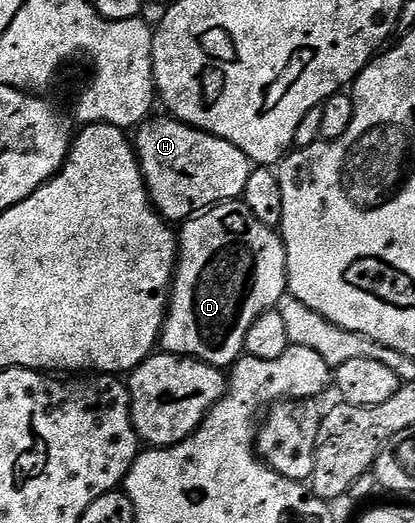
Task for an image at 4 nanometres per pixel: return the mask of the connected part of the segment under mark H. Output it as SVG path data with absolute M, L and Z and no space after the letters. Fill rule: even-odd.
M171 116L163 117L145 121L134 134L148 199L157 214L169 223L180 224L209 206L239 199L254 169L248 157L218 136L196 130Z

